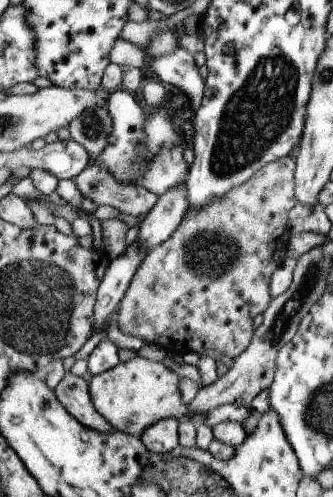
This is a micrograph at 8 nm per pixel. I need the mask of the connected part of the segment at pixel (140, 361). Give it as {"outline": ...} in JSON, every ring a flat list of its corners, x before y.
{"outline":[[135,356,126,362,117,363,101,374,92,375,87,386,92,407,105,422,115,431,139,438,154,422,160,422,164,418,182,420,187,408,180,399,179,382,177,374,162,362]]}

